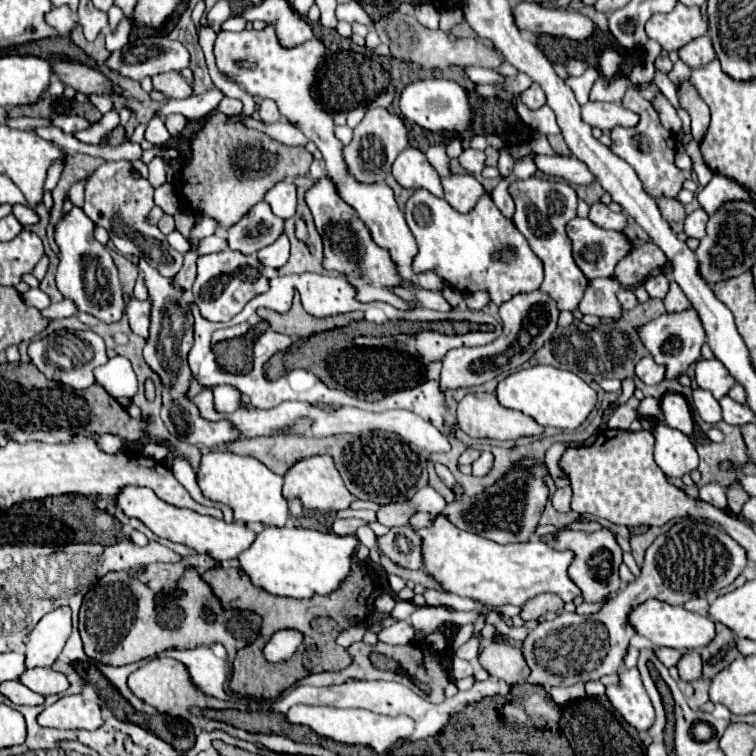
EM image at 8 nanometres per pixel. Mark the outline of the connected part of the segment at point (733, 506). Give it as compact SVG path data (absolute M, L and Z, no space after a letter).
M735 481L727 488L728 509L730 509L734 515L740 513L742 505L744 505L748 499L750 499L750 495L742 489L742 485L740 485L738 481Z

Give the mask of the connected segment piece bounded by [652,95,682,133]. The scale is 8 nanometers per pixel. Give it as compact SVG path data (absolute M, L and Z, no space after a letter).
M658 95L656 99L654 99L654 109L658 111L658 115L660 115L660 121L662 121L662 125L668 129L668 131L672 131L672 133L676 133L678 129L680 129L680 117L678 117L678 113L676 113L676 109L668 103L668 99L666 97L662 97L662 95Z

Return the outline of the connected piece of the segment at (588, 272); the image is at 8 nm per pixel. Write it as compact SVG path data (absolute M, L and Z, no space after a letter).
M574 217L572 221L568 221L566 225L566 235L572 241L572 255L576 265L580 267L580 271L588 277L588 279L596 279L596 277L610 277L614 273L616 263L626 257L632 249L632 241L622 233L622 231L606 231L598 225L594 225L590 219L582 219L582 217Z

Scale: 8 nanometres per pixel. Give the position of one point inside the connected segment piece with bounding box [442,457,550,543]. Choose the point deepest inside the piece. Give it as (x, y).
(508, 511)

